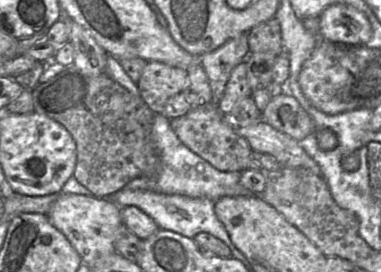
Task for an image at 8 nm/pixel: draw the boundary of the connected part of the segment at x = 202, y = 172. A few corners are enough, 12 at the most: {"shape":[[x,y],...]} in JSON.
{"shape":[[162,114],[151,141],[158,173],[124,190],[149,190],[216,201],[257,196],[188,149]]}

